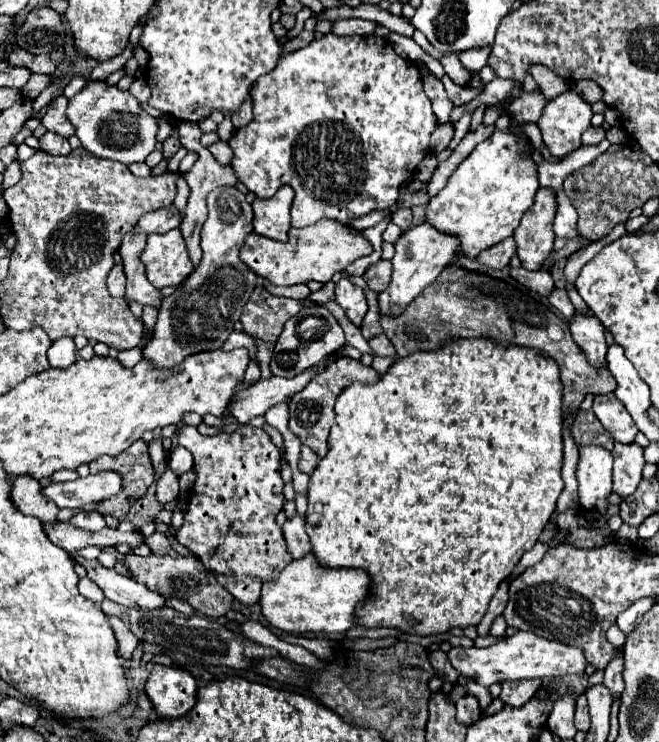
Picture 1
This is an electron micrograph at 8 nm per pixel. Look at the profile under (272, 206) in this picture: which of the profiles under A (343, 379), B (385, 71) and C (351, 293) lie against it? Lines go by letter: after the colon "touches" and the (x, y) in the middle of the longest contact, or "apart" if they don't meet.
A: apart
B: touches (291, 201)
C: apart

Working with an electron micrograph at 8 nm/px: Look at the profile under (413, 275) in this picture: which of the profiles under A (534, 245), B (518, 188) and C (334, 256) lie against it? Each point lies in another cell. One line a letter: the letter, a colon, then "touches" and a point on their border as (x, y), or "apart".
A: apart
B: touches (445, 234)
C: apart

